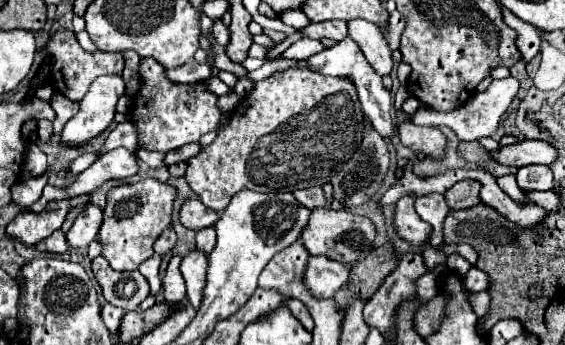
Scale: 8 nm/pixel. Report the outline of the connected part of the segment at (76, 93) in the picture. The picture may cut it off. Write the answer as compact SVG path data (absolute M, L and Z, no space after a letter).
M60 28L54 36L46 42L46 54L52 58L52 85L62 96L70 98L72 102L80 102L84 94L88 92L88 86L94 82L94 78L102 74L122 74L124 70L124 56L116 52L86 52L78 44L76 36L68 28Z

